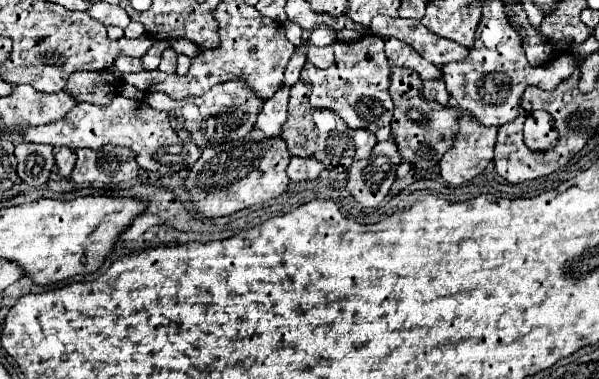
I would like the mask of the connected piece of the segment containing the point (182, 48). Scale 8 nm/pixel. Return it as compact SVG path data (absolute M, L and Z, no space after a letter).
M172 40L170 46L172 46L178 54L186 54L186 56L190 56L190 58L200 52L200 48L198 48L194 42L190 42L190 40Z

